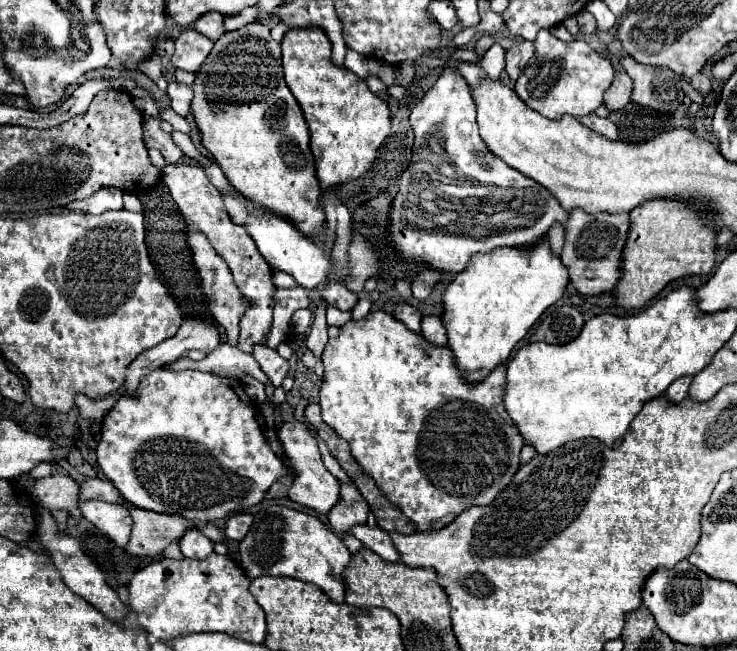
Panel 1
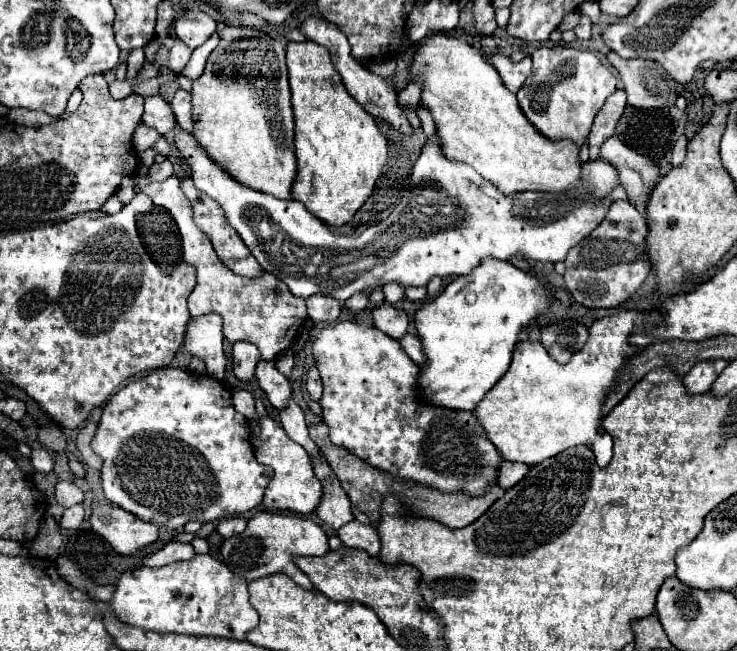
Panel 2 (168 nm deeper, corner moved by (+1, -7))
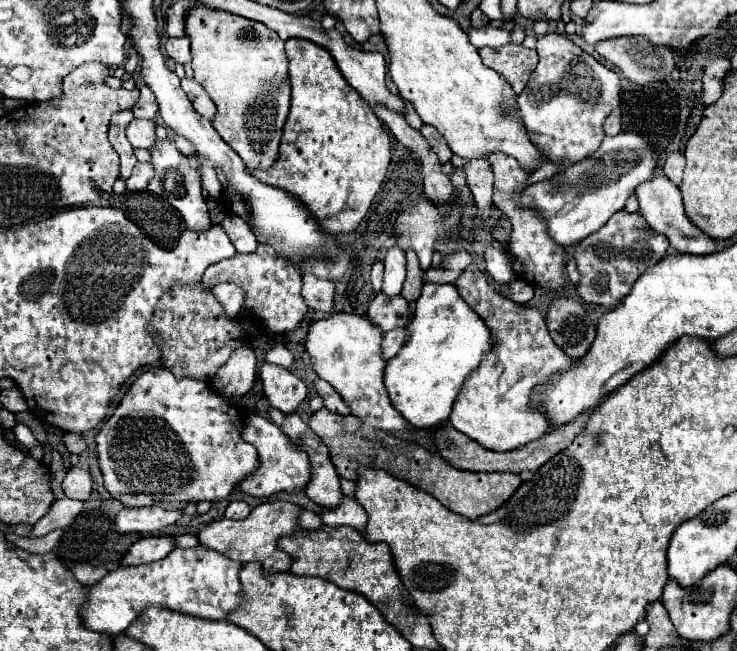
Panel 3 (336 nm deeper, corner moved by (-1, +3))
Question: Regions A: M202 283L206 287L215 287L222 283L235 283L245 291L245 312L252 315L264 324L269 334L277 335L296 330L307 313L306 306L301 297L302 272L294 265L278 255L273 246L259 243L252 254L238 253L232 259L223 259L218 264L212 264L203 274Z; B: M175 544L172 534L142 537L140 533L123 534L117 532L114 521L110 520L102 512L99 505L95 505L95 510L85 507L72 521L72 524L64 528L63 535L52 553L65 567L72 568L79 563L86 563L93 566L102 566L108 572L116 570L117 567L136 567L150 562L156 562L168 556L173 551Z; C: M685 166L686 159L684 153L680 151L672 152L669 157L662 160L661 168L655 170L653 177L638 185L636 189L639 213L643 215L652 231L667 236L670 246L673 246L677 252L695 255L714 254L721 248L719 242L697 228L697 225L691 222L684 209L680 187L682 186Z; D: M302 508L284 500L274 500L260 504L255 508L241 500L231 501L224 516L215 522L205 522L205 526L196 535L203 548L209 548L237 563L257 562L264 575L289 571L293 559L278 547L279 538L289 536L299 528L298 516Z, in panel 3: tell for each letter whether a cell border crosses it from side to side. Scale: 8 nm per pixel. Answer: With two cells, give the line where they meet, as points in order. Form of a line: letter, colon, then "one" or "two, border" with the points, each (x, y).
A: one
B: two, border (141, 536), (120, 558), (120, 566)
C: two, border (661, 168), (661, 171), (668, 179), (679, 188)
D: two, border (252, 508), (245, 517), (240, 519), (222, 516)

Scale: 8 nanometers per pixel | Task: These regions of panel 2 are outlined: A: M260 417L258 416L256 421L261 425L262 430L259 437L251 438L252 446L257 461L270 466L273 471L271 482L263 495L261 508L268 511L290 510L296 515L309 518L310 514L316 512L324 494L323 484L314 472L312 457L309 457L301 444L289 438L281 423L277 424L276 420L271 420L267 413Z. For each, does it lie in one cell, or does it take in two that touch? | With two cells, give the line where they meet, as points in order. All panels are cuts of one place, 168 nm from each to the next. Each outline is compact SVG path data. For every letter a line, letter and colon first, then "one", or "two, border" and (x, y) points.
A: one

